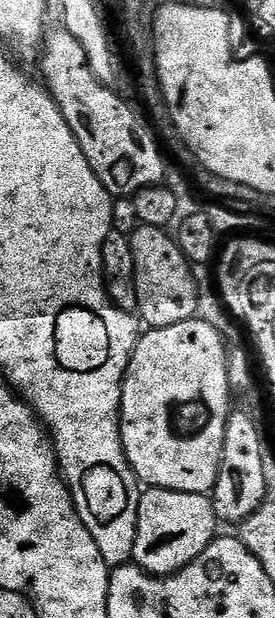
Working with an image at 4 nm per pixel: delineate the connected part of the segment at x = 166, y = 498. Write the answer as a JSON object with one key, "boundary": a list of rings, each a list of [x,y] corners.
{"boundary":[[[157,488],[145,492],[147,494],[136,502],[138,523],[134,529],[133,565],[155,576],[174,574],[194,560],[216,537],[216,519],[209,497]]]}

